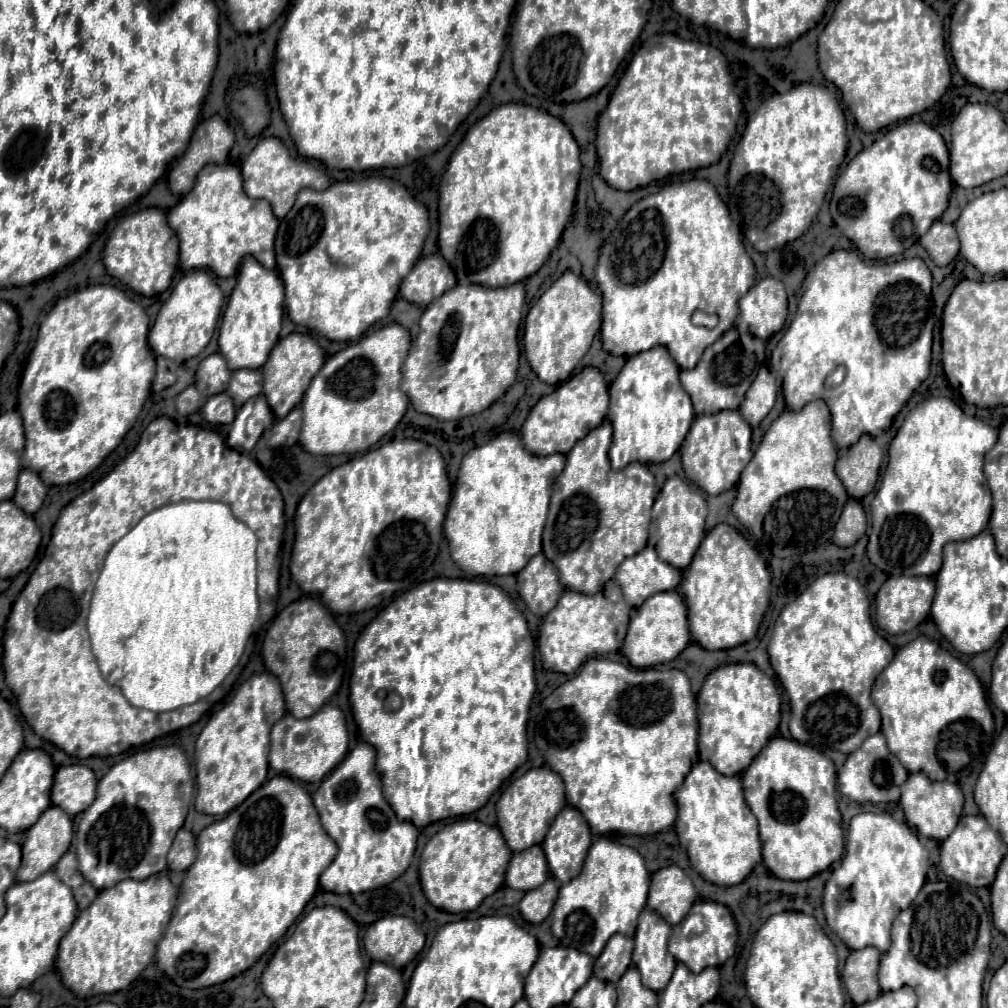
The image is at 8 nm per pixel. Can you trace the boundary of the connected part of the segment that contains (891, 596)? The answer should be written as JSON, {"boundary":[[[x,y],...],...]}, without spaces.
{"boundary":[[[888,577],[876,593],[876,623],[886,633],[912,631],[920,621],[928,617],[928,609],[934,597],[934,577]]]}

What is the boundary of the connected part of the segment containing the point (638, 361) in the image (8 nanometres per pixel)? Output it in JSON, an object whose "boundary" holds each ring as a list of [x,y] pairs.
{"boundary":[[[664,345],[652,347],[648,351],[642,351],[634,357],[630,357],[620,371],[620,375],[610,385],[610,409],[608,419],[614,427],[614,439],[610,446],[610,463],[614,471],[624,469],[628,463],[640,461],[640,463],[664,463],[668,461],[682,445],[684,437],[688,435],[688,429],[694,421],[694,409],[688,393],[684,393],[680,379],[678,379],[680,367],[670,357],[668,349]]]}

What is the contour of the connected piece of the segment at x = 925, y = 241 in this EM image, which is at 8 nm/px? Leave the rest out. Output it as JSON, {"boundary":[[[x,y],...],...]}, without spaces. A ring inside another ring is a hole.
{"boundary":[[[936,221],[928,229],[928,233],[924,233],[924,237],[920,237],[920,245],[928,251],[930,259],[938,267],[946,267],[958,255],[958,249],[960,249],[954,225],[948,225],[942,221]]]}

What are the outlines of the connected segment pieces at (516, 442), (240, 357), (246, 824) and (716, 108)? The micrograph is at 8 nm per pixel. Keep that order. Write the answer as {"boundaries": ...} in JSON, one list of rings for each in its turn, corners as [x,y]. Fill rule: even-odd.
{"boundaries":[[[[500,433],[462,459],[452,501],[444,521],[444,535],[452,559],[468,575],[518,573],[530,557],[542,551],[542,529],[548,515],[554,479],[566,457],[560,453],[536,457],[528,453],[516,433]]],[[[246,257],[238,283],[228,299],[228,307],[224,311],[220,331],[218,331],[218,347],[226,357],[228,367],[234,369],[260,369],[268,359],[268,353],[278,341],[278,333],[282,327],[284,315],[284,283],[278,271],[264,269],[254,257]]],[[[286,775],[272,777],[238,809],[222,821],[208,825],[198,835],[196,847],[198,857],[188,869],[188,883],[184,879],[178,905],[156,951],[158,967],[176,985],[184,985],[186,989],[218,985],[250,969],[300,917],[306,903],[319,889],[320,874],[338,853],[336,843],[320,825],[312,797],[298,781]]],[[[672,33],[654,35],[636,51],[624,77],[618,81],[608,107],[598,119],[596,149],[600,175],[614,189],[634,191],[666,175],[686,173],[718,163],[736,133],[741,112],[742,101],[732,89],[730,69],[720,49],[714,51],[710,45],[686,41]]]]}

